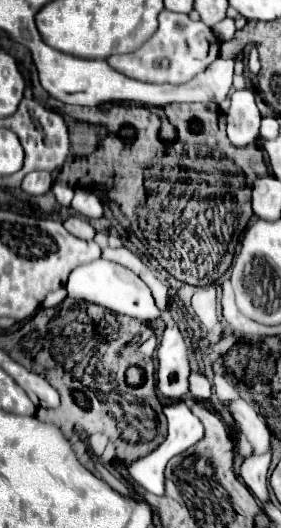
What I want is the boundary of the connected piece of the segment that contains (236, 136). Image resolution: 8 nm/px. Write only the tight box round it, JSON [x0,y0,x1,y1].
[228,88,260,146]

